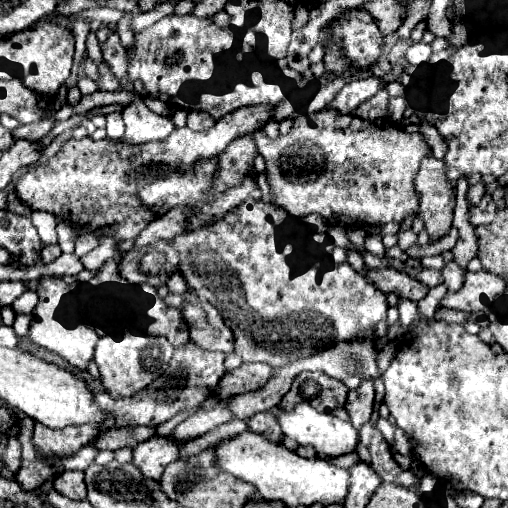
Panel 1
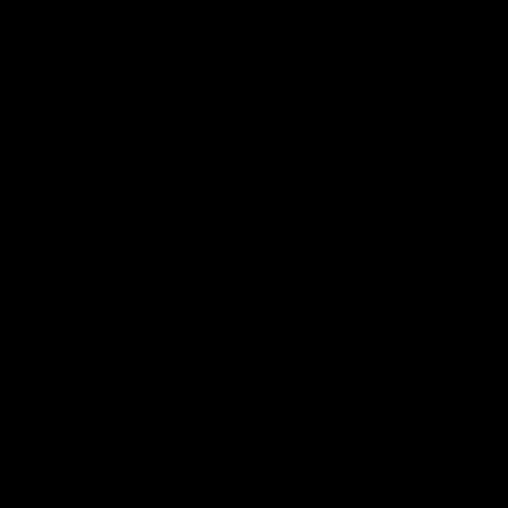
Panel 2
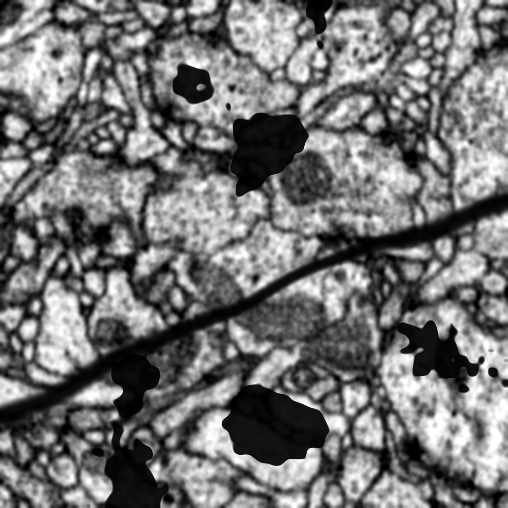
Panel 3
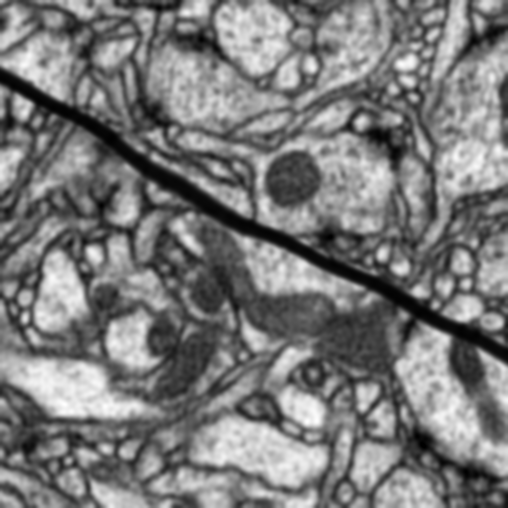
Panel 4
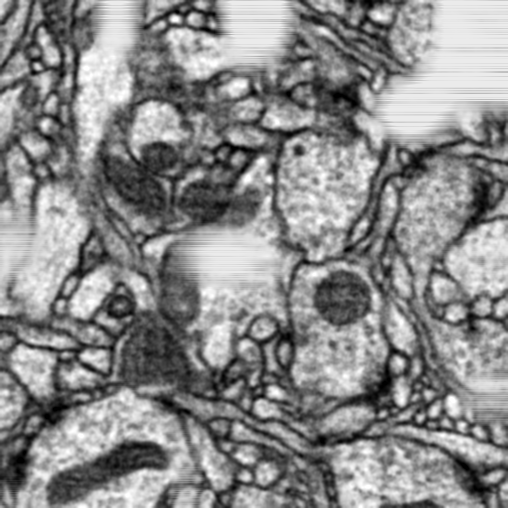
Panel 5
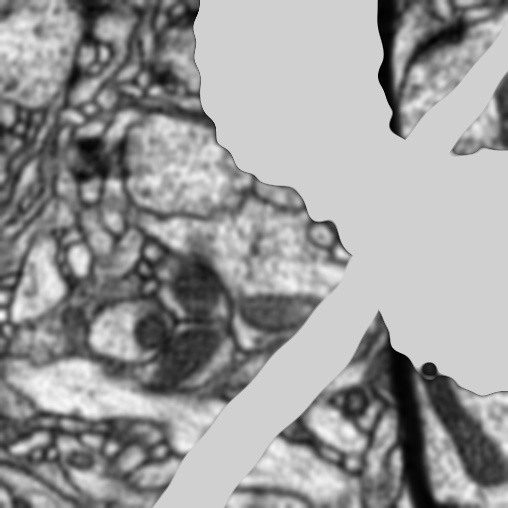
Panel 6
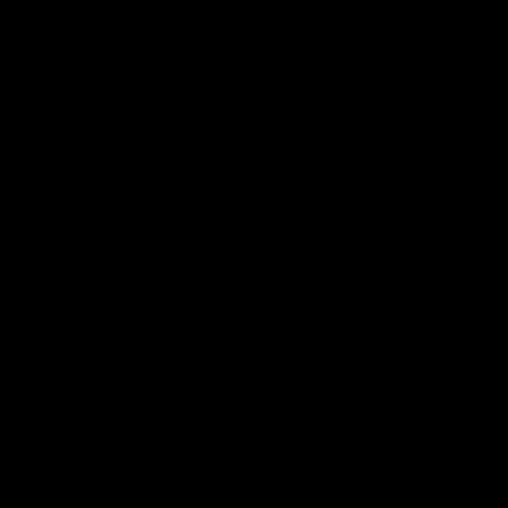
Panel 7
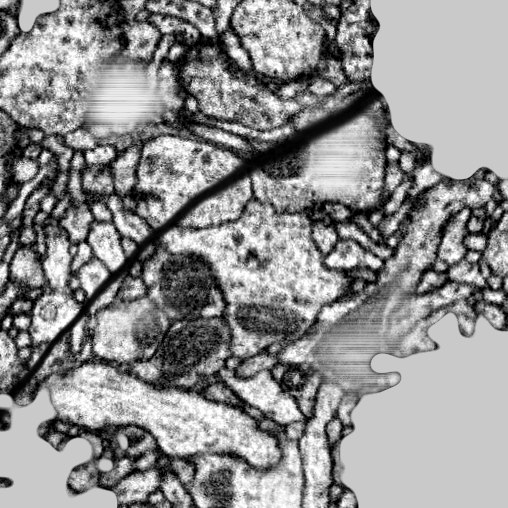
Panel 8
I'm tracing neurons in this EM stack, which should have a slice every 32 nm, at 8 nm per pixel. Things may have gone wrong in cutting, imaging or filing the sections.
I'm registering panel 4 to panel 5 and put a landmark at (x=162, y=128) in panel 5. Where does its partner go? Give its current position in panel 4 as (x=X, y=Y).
(x=134, y=332)

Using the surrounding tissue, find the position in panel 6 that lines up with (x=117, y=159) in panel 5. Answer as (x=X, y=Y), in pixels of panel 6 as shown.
(x=152, y=375)

